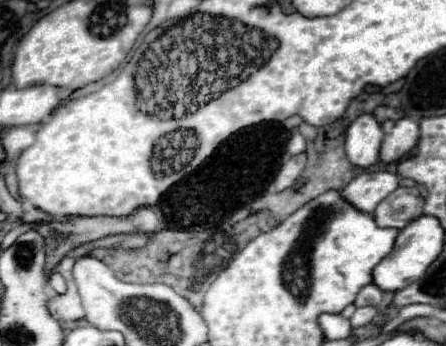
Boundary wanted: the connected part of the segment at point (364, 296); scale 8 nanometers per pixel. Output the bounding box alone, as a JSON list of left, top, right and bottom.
[354,284,382,308]

